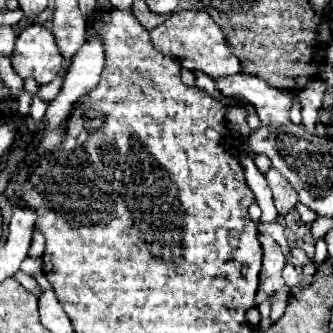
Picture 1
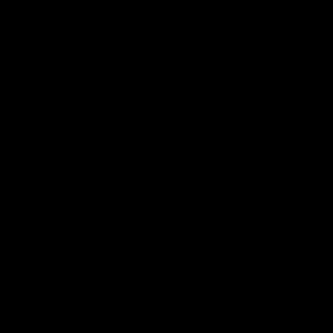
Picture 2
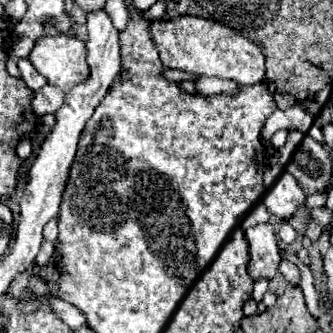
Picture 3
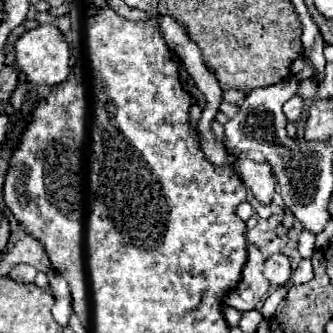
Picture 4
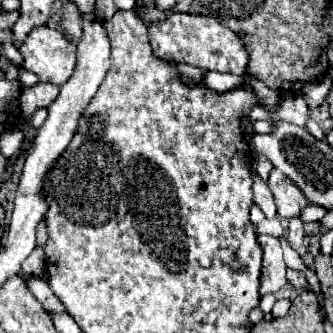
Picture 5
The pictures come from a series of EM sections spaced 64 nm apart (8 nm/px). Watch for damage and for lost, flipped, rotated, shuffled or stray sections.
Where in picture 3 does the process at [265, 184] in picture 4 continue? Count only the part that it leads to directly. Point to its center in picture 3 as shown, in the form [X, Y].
[283, 195]

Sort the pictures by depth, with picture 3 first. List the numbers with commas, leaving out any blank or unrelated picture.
3, 5, 1, 4

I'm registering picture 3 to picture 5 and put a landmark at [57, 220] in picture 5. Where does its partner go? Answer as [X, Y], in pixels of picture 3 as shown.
[63, 225]

